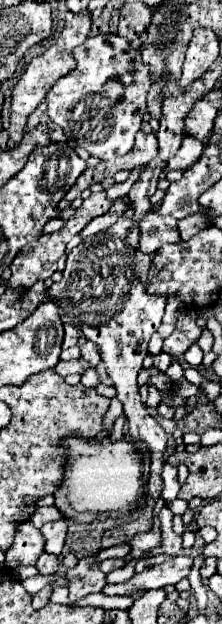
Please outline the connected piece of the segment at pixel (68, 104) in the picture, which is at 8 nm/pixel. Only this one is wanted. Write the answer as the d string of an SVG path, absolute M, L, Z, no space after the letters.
M98 34L86 38L76 50L74 58L78 66L54 82L50 94L46 96L48 102L48 116L54 124L58 124L70 140L74 140L80 148L84 148L90 156L100 160L112 160L132 150L134 134L140 130L142 116L146 114L146 96L150 90L150 70L142 62L140 52L122 36L118 34Z

